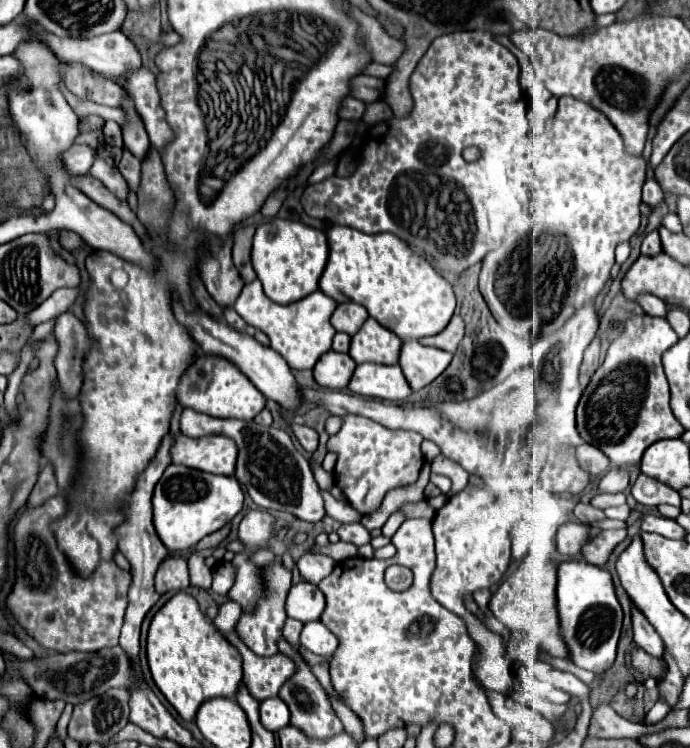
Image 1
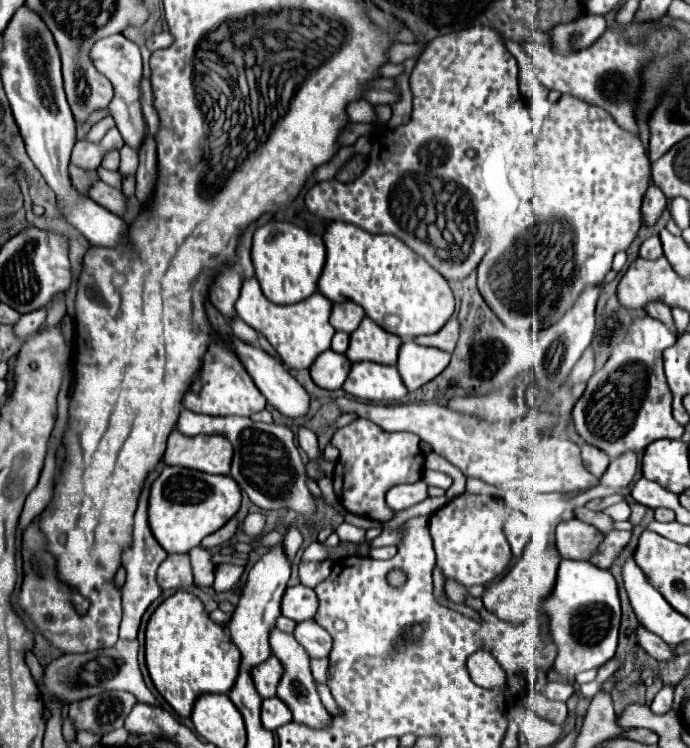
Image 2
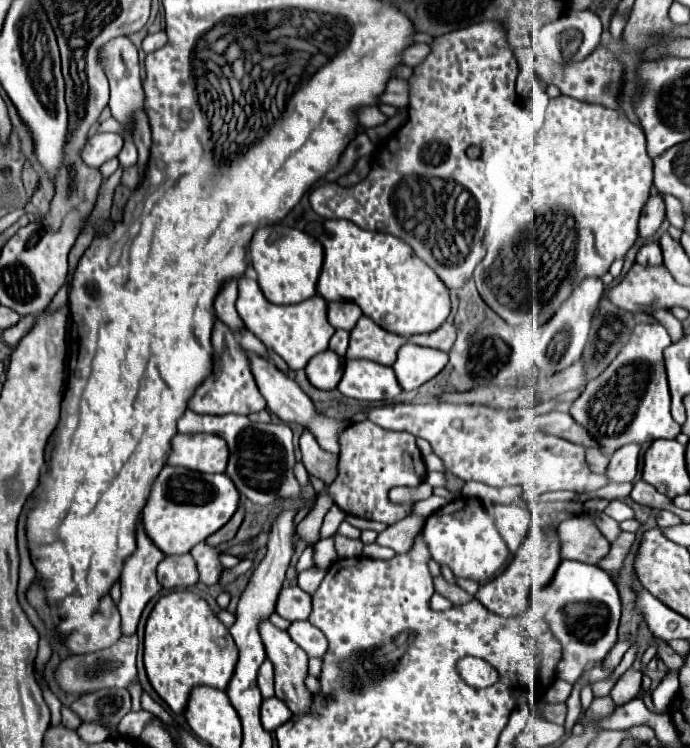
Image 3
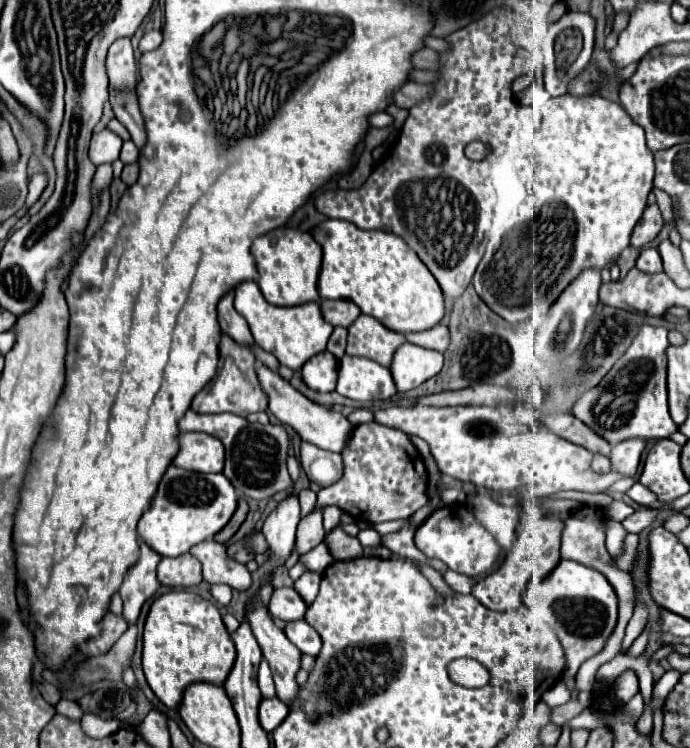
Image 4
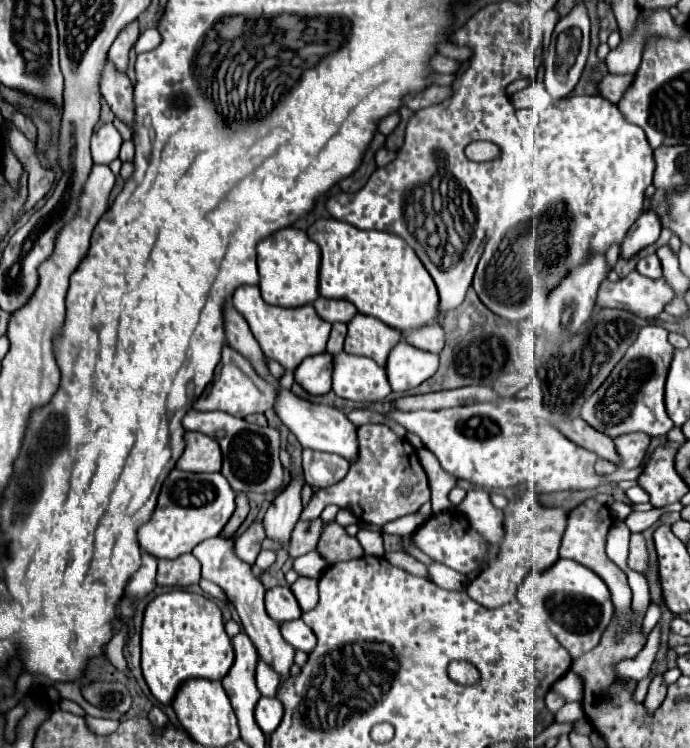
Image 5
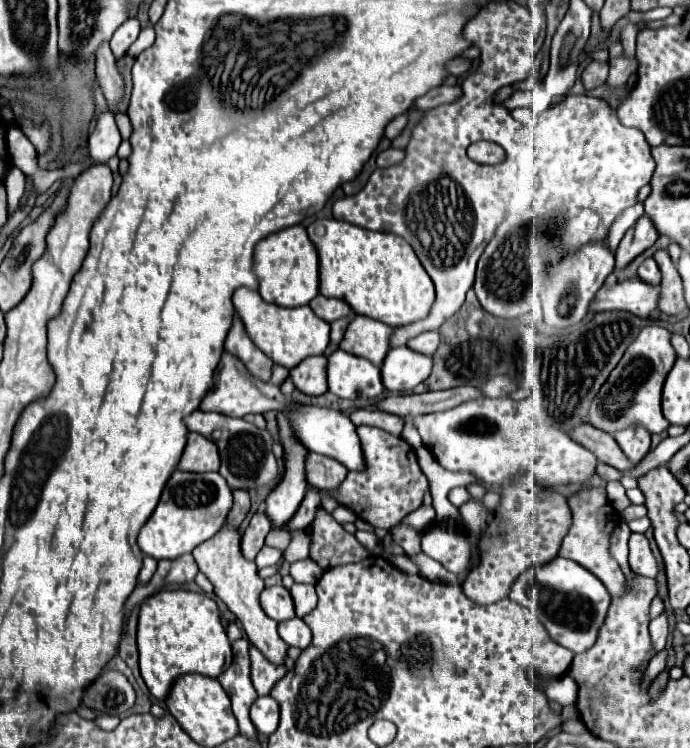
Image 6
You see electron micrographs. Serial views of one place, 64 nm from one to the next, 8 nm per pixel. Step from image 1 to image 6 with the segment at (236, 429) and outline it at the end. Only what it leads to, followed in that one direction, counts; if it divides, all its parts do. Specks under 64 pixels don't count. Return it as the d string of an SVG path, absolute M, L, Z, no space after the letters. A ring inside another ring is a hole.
M194 410L190 416L186 416L186 426L190 432L198 432L206 438L210 438L220 452L220 474L228 482L230 488L256 488L268 482L278 482L280 472L276 458L272 454L272 438L266 430L256 428L254 424L242 420L242 418L230 418L216 412L202 412Z

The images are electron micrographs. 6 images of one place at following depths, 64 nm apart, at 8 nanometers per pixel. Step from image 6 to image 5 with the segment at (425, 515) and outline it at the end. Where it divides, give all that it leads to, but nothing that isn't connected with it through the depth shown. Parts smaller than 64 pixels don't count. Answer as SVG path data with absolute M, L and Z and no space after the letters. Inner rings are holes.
M414 512L414 514L408 514L408 516L404 516L404 518L398 518L398 520L390 522L390 524L386 524L382 530L384 530L386 534L408 536L408 534L416 532L416 528L420 528L420 524L424 524L426 518L428 518L428 516L424 516L424 514L420 514L420 512Z

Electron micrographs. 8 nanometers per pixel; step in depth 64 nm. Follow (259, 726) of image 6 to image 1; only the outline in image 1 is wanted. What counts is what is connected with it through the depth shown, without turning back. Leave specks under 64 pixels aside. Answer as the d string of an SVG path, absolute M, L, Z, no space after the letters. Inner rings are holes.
M268 698L260 702L260 720L262 726L270 732L278 732L280 728L290 724L290 710L280 698Z

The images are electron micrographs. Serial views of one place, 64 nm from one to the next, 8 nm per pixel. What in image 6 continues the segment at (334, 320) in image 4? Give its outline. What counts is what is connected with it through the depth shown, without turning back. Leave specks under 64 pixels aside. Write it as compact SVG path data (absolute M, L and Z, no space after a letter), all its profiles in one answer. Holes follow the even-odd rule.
M318 294L310 304L308 304L314 314L326 322L334 322L338 318L344 318L352 312L352 308L344 302L344 300L338 300L338 298L324 298L322 294Z

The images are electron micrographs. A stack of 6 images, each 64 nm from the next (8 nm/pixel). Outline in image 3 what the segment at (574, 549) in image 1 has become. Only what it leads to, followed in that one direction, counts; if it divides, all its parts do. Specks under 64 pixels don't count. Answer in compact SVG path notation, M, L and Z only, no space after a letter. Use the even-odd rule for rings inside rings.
M590 514L570 516L558 524L558 536L562 544L562 558L578 560L598 566L598 562L608 554L608 540L592 522Z

